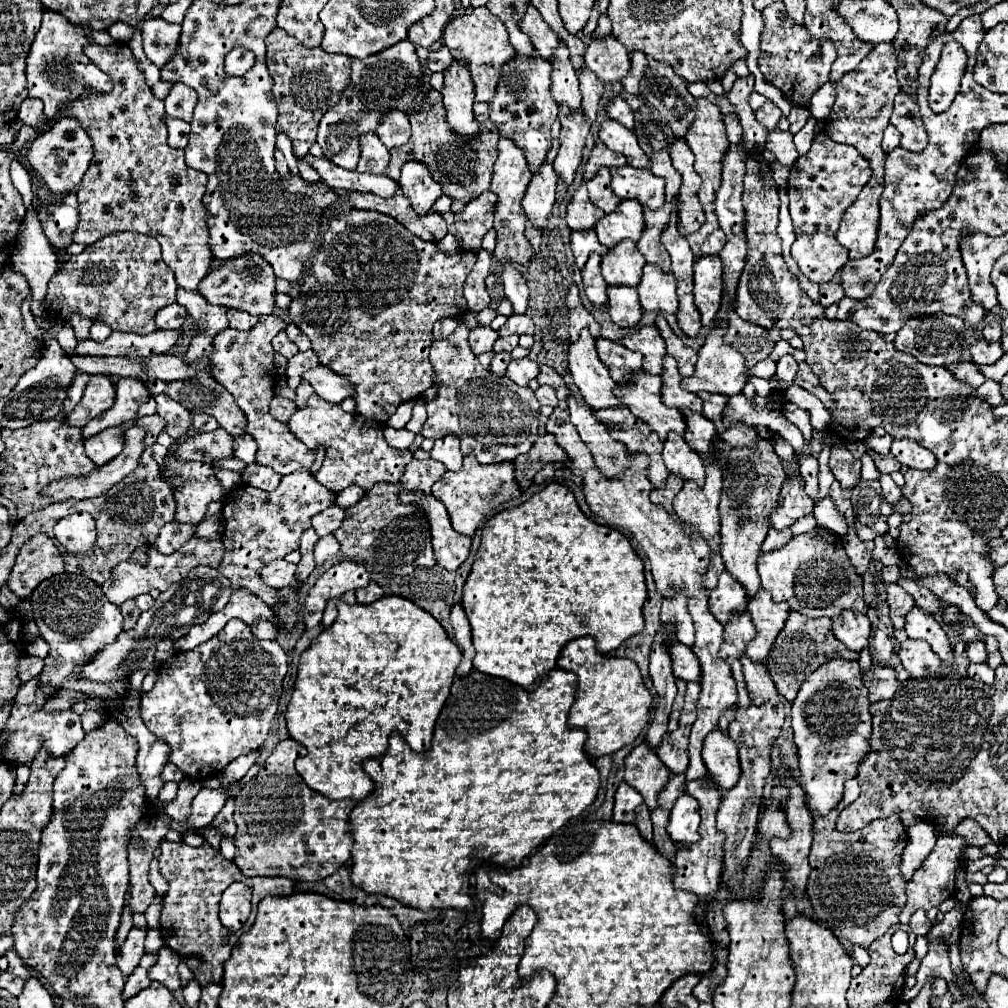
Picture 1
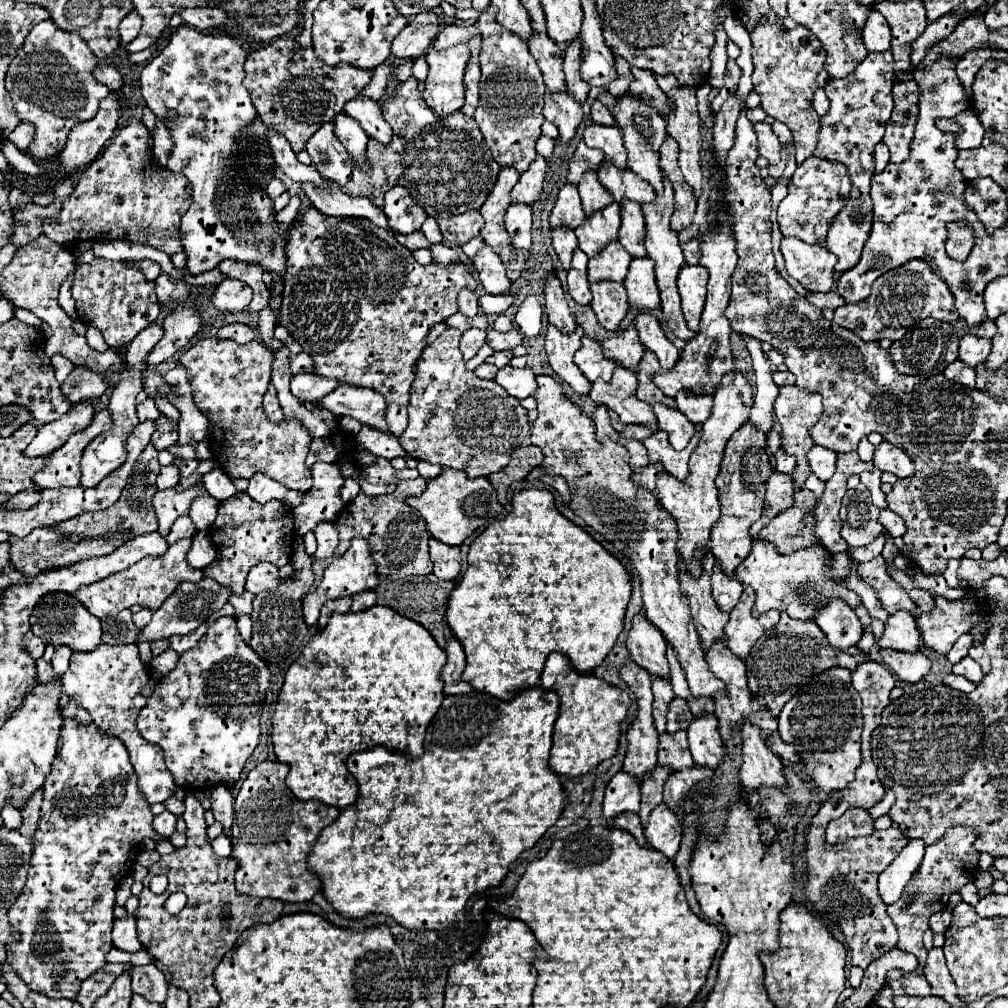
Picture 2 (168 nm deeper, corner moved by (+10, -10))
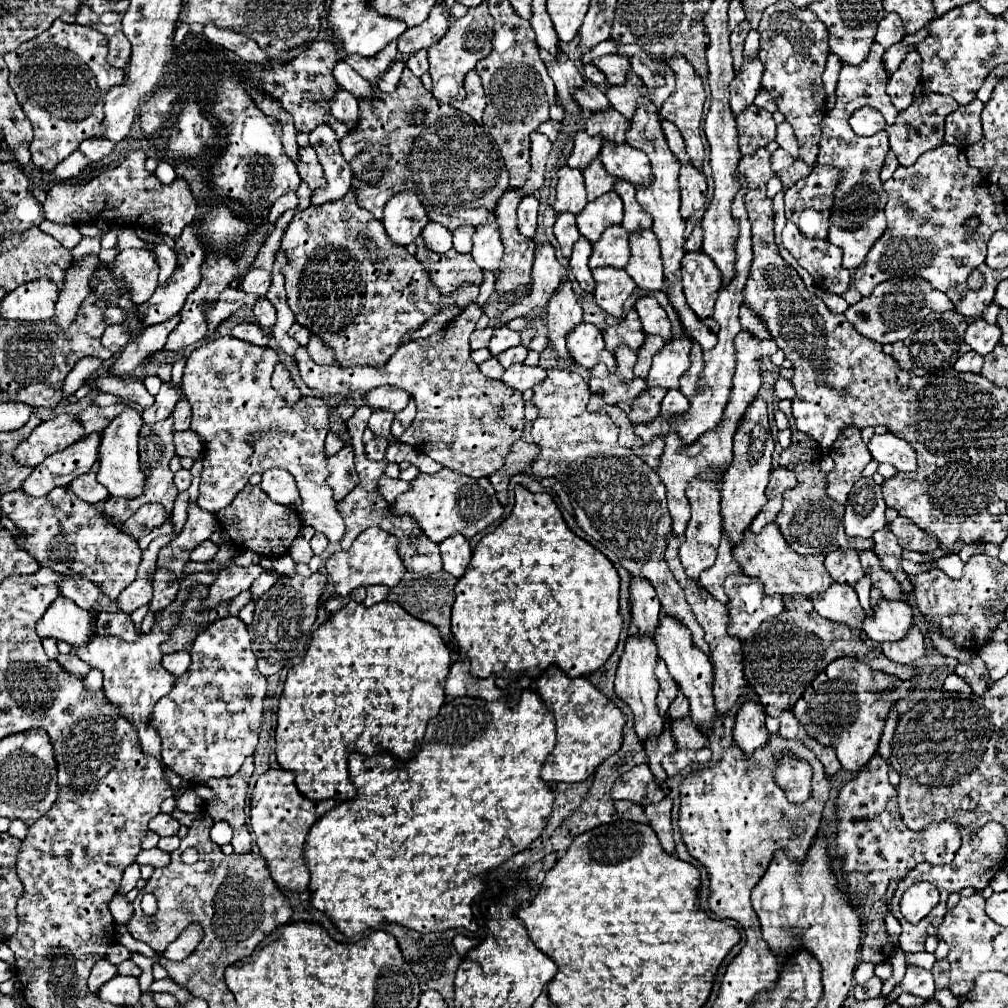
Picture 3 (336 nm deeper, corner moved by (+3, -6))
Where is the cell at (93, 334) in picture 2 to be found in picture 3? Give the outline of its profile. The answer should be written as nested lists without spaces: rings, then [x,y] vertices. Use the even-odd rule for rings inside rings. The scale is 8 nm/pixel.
[[[119,325],[107,327],[105,333],[103,333],[103,337],[101,337],[101,345],[103,345],[105,349],[109,349],[111,353],[119,353],[127,343],[129,343],[129,335],[127,335],[125,329],[119,327]]]

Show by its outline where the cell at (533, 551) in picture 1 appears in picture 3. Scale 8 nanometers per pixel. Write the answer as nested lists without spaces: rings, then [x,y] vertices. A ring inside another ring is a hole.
[[[523,485],[515,487],[515,507],[511,511],[511,515],[495,527],[495,531],[487,533],[477,547],[473,549],[473,559],[465,571],[465,575],[457,581],[455,585],[455,605],[453,605],[453,613],[451,613],[451,631],[453,637],[459,645],[461,655],[467,655],[471,661],[471,675],[483,679],[493,675],[495,677],[495,685],[499,689],[509,689],[513,683],[517,683],[519,679],[527,677],[533,683],[539,679],[539,675],[549,667],[549,665],[557,665],[561,667],[567,675],[571,677],[583,677],[589,675],[593,671],[597,671],[615,651],[621,629],[623,629],[623,615],[619,613],[619,575],[617,569],[613,567],[613,563],[601,553],[597,551],[591,543],[587,543],[585,539],[577,537],[567,523],[561,517],[561,511],[557,509],[553,497],[549,493],[531,493],[529,489],[525,489]]]

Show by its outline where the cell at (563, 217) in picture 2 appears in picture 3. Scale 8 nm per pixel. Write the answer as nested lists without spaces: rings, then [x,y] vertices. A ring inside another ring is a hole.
[[[561,167],[559,169],[559,183],[557,183],[557,199],[555,199],[555,213],[573,213],[579,215],[587,205],[585,197],[585,183],[579,169]]]

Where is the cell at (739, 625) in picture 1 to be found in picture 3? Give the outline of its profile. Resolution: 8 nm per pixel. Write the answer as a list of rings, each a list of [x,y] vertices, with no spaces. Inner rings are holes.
[[[691,481],[691,487],[687,487],[687,497],[693,509],[691,521],[687,525],[687,541],[679,547],[679,559],[685,567],[685,573],[689,575],[691,581],[699,585],[699,575],[707,569],[713,567],[715,557],[717,557],[717,545],[721,541],[721,509],[719,509],[719,485],[711,481]]]

